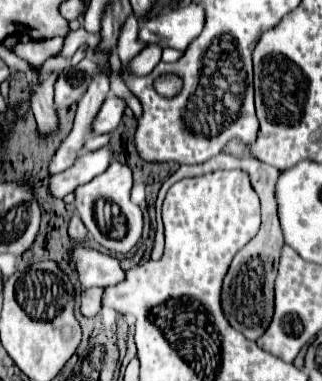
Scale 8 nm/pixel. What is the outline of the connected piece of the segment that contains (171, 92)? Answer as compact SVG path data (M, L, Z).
M165 73L165 75L157 77L157 81L153 85L161 97L175 97L183 89L183 79L175 73Z

